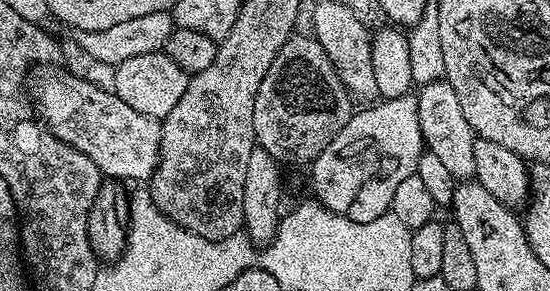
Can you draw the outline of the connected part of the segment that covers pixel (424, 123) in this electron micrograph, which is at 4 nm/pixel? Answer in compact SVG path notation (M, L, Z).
M441 79L434 83L423 85L416 94L417 120L420 122L423 145L427 151L442 161L447 171L457 181L469 181L475 174L475 144L476 137L468 120L461 111L456 92L449 82Z

